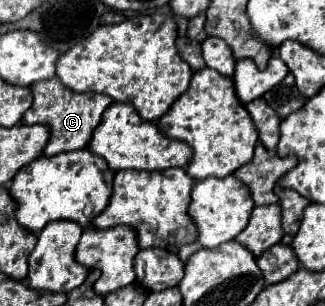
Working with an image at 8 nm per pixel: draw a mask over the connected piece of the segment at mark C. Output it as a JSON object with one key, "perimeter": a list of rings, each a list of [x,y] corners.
{"perimeter":[[[57,77],[31,85],[31,93],[33,93],[33,105],[23,115],[23,123],[25,125],[41,123],[41,125],[51,127],[51,139],[49,139],[49,143],[45,147],[47,157],[57,155],[57,153],[65,153],[65,151],[85,149],[89,145],[89,141],[91,141],[93,129],[101,123],[103,111],[113,103],[113,99],[107,99],[107,95],[75,93],[75,91],[67,89]]]}

